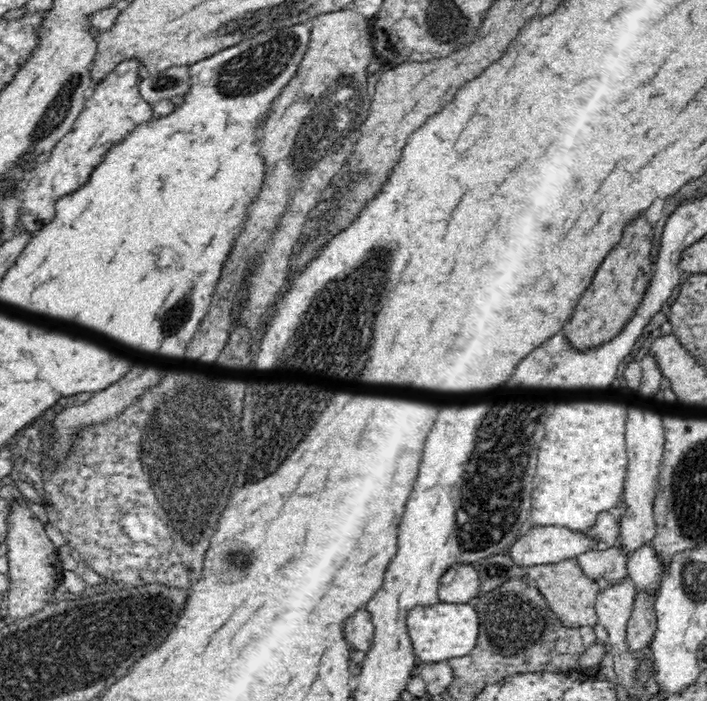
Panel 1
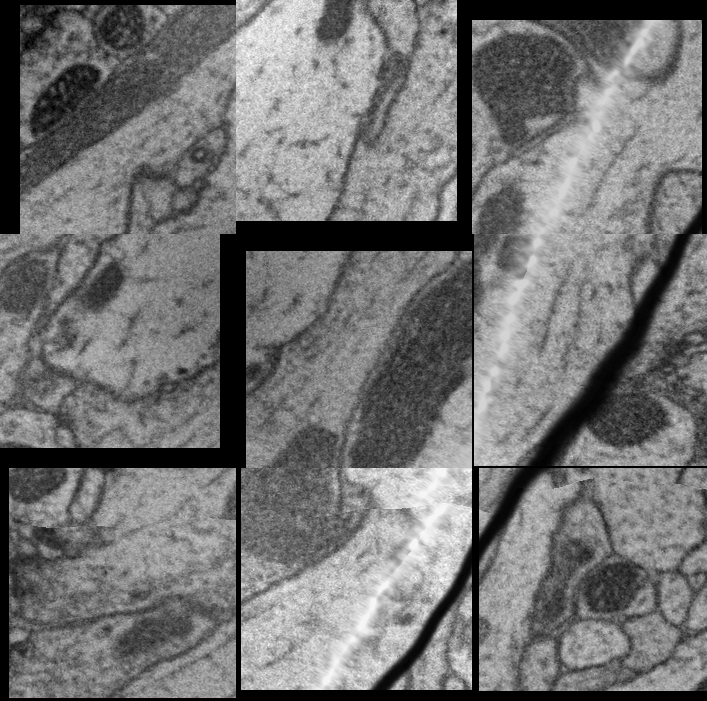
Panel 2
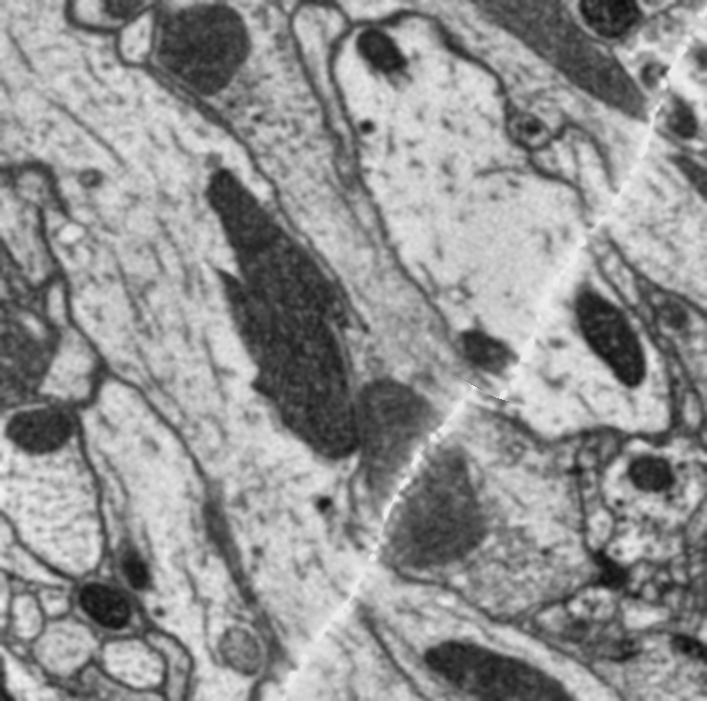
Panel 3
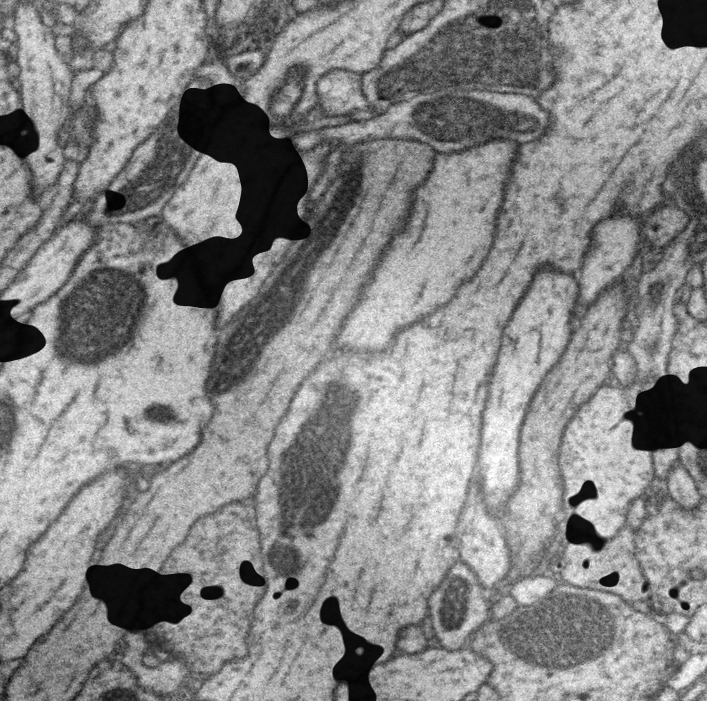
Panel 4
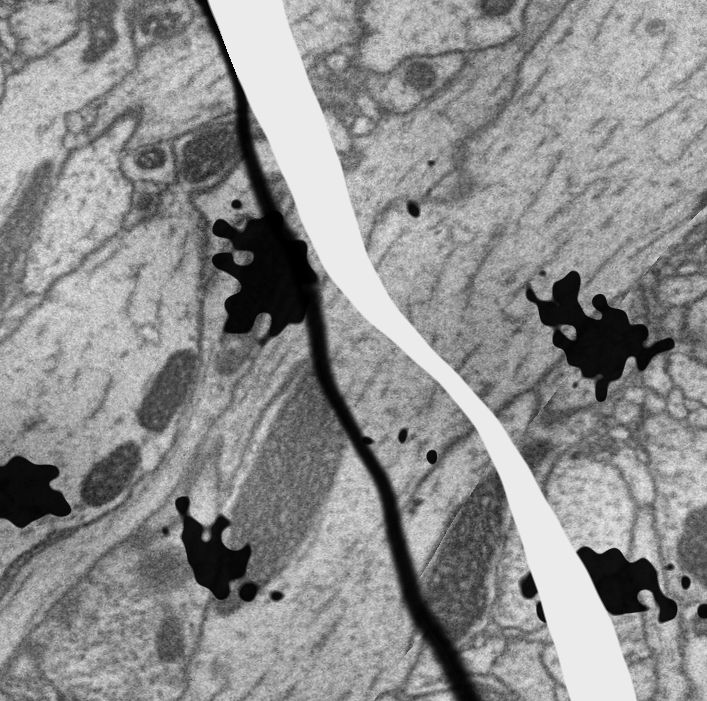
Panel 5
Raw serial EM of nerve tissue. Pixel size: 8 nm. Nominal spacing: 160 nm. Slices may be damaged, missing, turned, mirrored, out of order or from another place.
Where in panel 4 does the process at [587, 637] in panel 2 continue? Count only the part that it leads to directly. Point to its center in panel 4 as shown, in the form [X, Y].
[435, 679]

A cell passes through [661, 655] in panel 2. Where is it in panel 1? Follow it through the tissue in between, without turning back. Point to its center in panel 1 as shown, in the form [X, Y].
[574, 598]

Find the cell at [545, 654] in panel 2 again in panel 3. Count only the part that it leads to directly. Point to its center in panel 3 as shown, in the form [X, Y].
[178, 662]

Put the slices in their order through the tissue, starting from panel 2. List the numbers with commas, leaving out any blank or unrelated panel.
2, 3, 1, 5, 4

